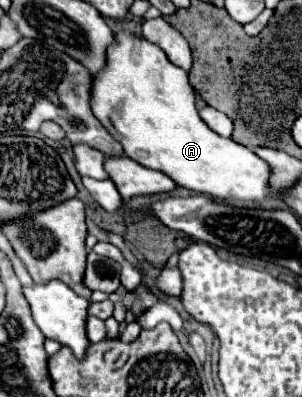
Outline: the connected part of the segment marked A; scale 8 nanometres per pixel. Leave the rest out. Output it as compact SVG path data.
M124 31L116 35L114 47L110 47L110 63L106 63L106 71L94 77L92 111L108 133L124 147L126 157L148 169L166 173L180 187L202 193L216 203L226 205L232 205L234 201L256 205L270 197L270 165L258 159L254 151L234 143L234 139L218 137L198 115L196 91L188 83L188 73L170 63L160 47L142 37L134 37Z

